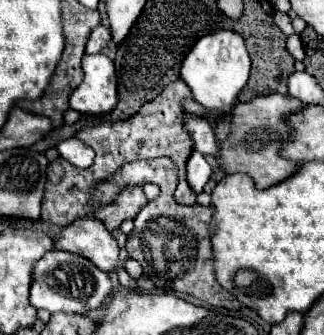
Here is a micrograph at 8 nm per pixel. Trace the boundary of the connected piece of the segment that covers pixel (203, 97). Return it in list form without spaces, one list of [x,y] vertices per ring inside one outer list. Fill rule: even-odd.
[[[214,31],[200,37],[180,67],[180,79],[190,87],[192,99],[214,111],[230,111],[236,103],[236,95],[248,81],[250,57],[244,39],[236,31]]]

